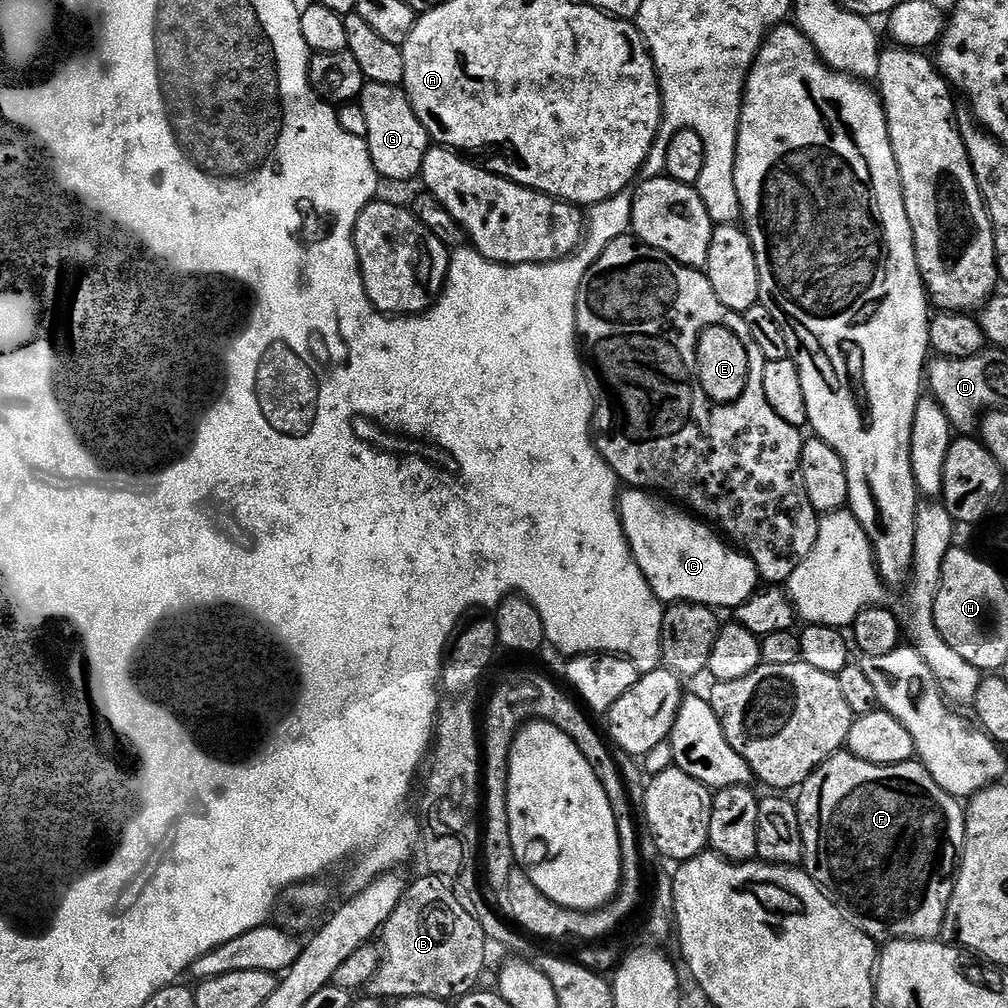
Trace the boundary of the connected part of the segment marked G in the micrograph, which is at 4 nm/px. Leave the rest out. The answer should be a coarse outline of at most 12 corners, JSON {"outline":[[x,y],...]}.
{"outline":[[365,83],[358,103],[385,181],[417,179],[430,137],[399,87]]}

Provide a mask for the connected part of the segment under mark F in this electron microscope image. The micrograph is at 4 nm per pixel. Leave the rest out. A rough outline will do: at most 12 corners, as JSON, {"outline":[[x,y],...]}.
{"outline":[[841,750],[799,789],[806,871],[877,942],[935,940],[966,808]]}

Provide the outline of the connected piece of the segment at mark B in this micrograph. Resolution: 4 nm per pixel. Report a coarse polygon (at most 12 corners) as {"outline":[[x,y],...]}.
{"outline":[[420,880],[382,929],[370,985],[456,1002],[490,949],[449,881]]}

